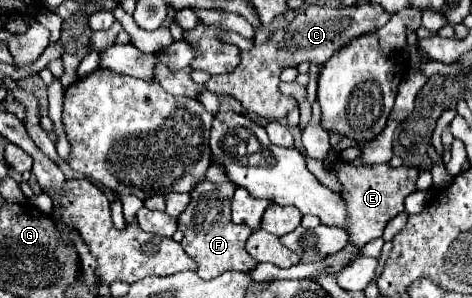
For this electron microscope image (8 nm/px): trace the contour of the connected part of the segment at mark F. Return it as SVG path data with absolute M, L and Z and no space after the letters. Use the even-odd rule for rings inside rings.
M211 165L207 169L205 181L201 181L201 185L191 191L191 203L177 219L179 229L185 235L181 245L185 253L197 263L195 273L201 279L213 279L225 271L249 273L257 267L257 261L245 251L245 241L253 231L241 225L233 225L231 221L231 197L235 189L237 187L229 181L229 177L225 177L217 165Z

